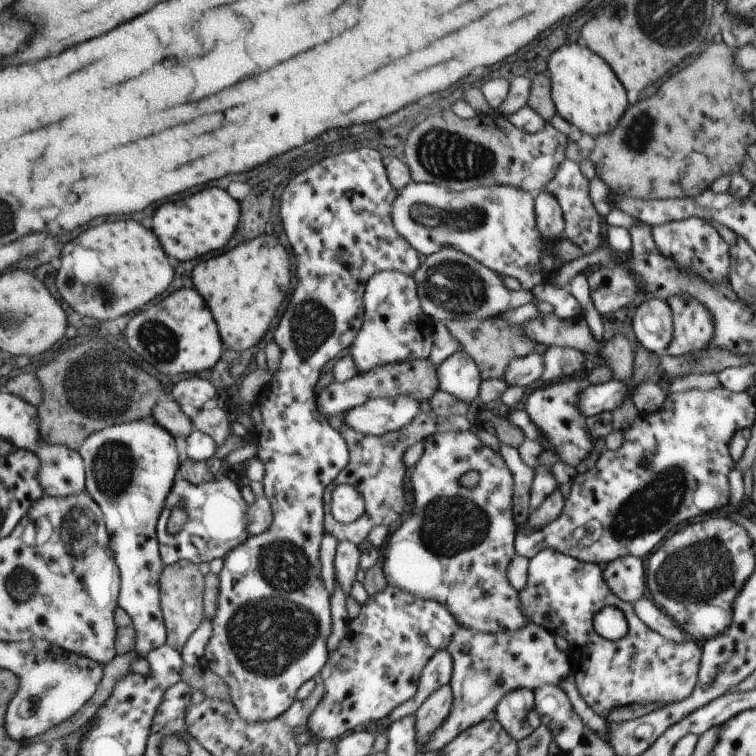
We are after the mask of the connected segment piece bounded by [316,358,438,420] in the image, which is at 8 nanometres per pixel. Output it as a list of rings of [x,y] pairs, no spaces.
[[[428,358],[419,360],[403,360],[403,362],[391,362],[385,366],[375,366],[369,372],[359,372],[352,376],[347,382],[332,381],[321,389],[316,398],[316,407],[321,416],[329,420],[332,416],[345,413],[354,406],[359,406],[367,400],[375,398],[395,398],[395,396],[414,396],[415,400],[429,402],[431,394],[437,392],[436,369]]]

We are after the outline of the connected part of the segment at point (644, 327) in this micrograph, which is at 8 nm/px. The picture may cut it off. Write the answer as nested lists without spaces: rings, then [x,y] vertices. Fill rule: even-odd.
[[[640,299],[631,320],[636,342],[655,356],[665,356],[672,337],[672,314],[664,299]]]

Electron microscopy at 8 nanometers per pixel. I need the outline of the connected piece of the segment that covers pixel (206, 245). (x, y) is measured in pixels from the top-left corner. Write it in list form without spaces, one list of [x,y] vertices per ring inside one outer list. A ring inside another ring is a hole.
[[[207,188],[183,200],[163,204],[155,214],[153,230],[161,234],[159,238],[161,242],[165,242],[165,250],[169,250],[169,256],[185,262],[225,250],[229,240],[233,238],[237,220],[239,206],[233,200],[233,196],[223,188]]]

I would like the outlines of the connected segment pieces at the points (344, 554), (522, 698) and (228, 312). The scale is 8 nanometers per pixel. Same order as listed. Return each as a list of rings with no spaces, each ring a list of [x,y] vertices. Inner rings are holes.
[[[339,541],[334,551],[334,578],[342,591],[348,594],[351,582],[360,568],[360,551],[351,541]]]
[[[526,688],[505,694],[495,706],[492,716],[497,718],[497,722],[500,722],[515,740],[525,738],[541,724],[534,711],[533,692]]]
[[[267,236],[253,238],[249,242],[241,242],[233,246],[233,250],[227,250],[215,258],[203,260],[195,272],[191,272],[193,286],[199,290],[199,294],[209,302],[209,308],[213,310],[213,316],[217,318],[217,326],[221,328],[221,338],[224,344],[231,347],[235,354],[255,346],[265,332],[269,330],[273,318],[277,316],[277,308],[283,302],[283,298],[289,292],[291,286],[291,272],[289,272],[289,256],[283,246],[279,246],[275,240]]]

